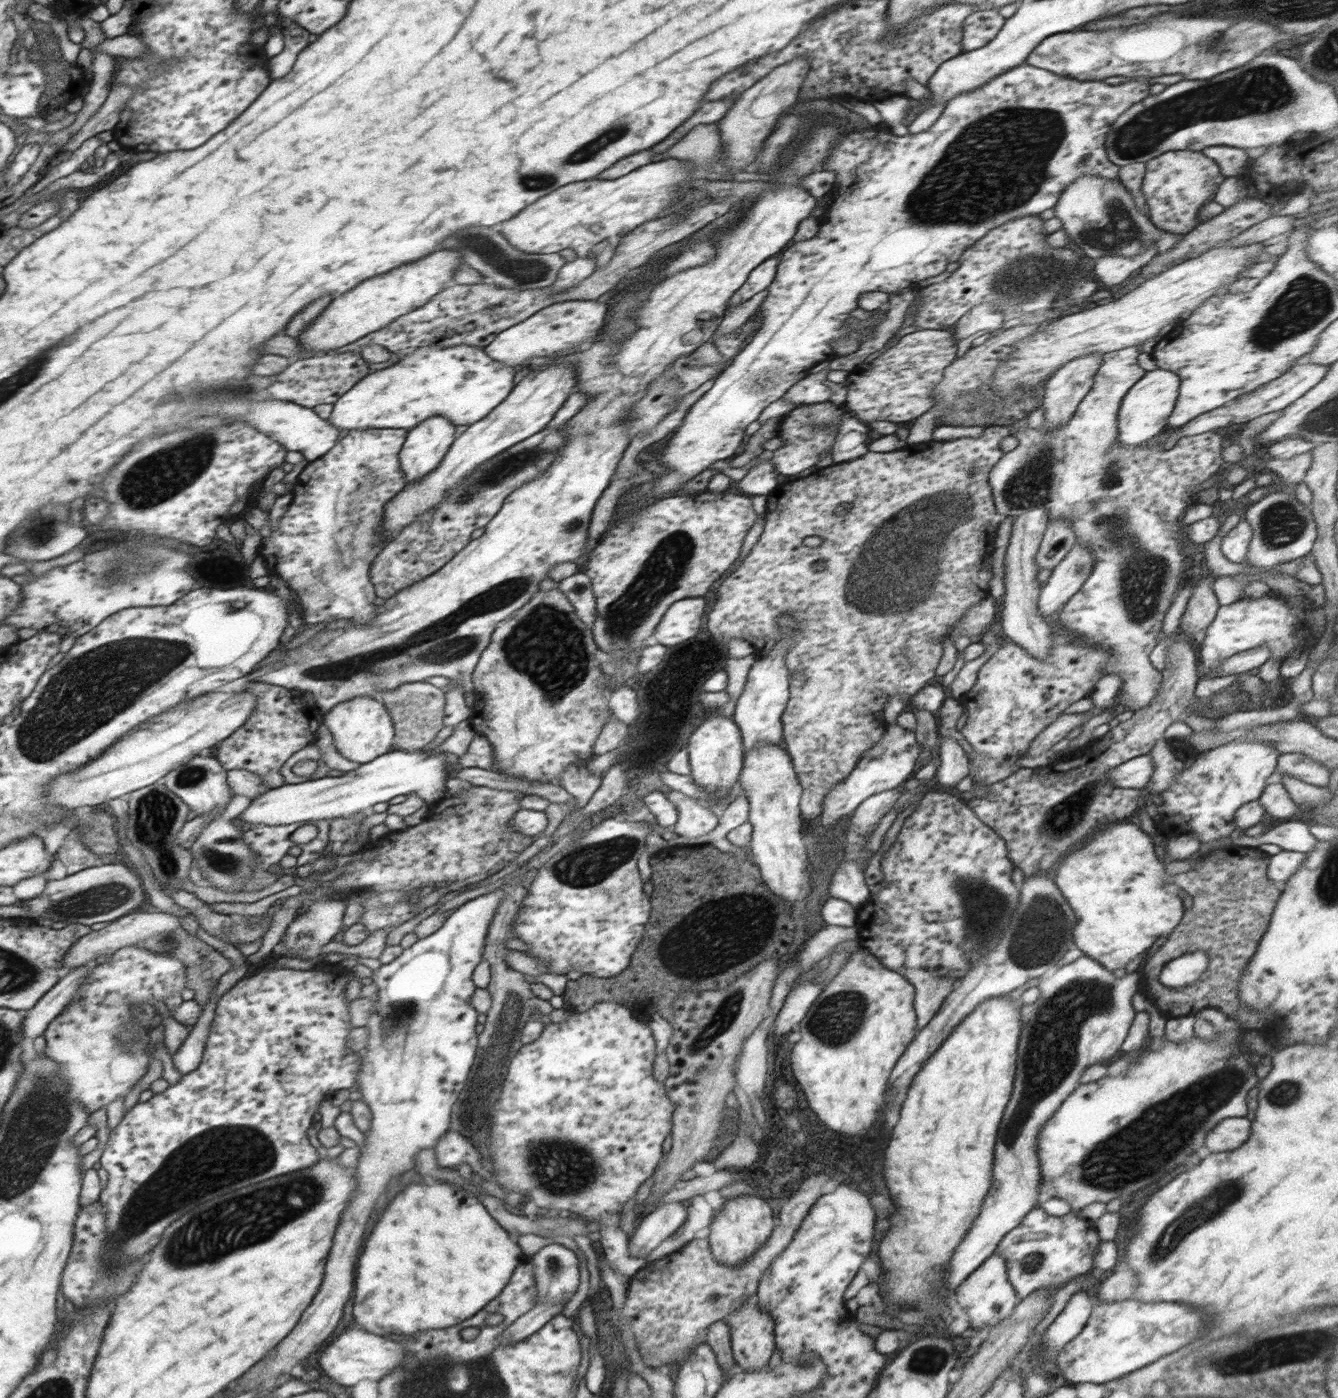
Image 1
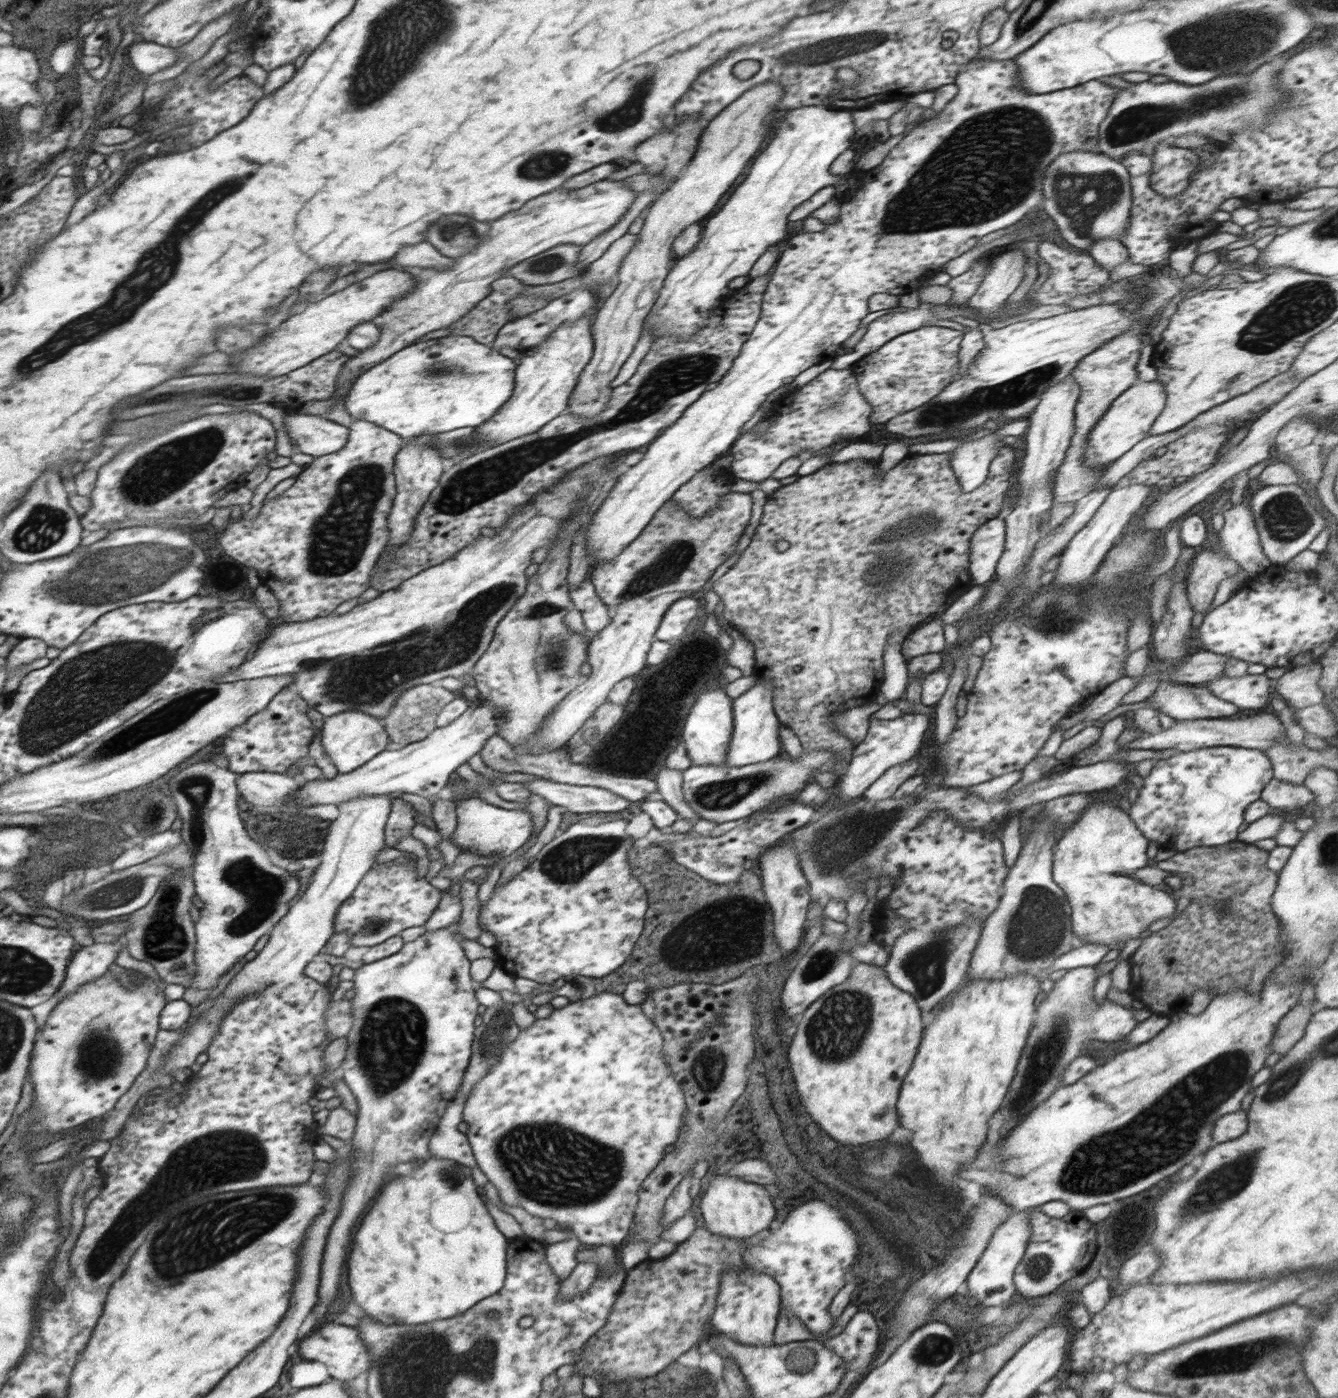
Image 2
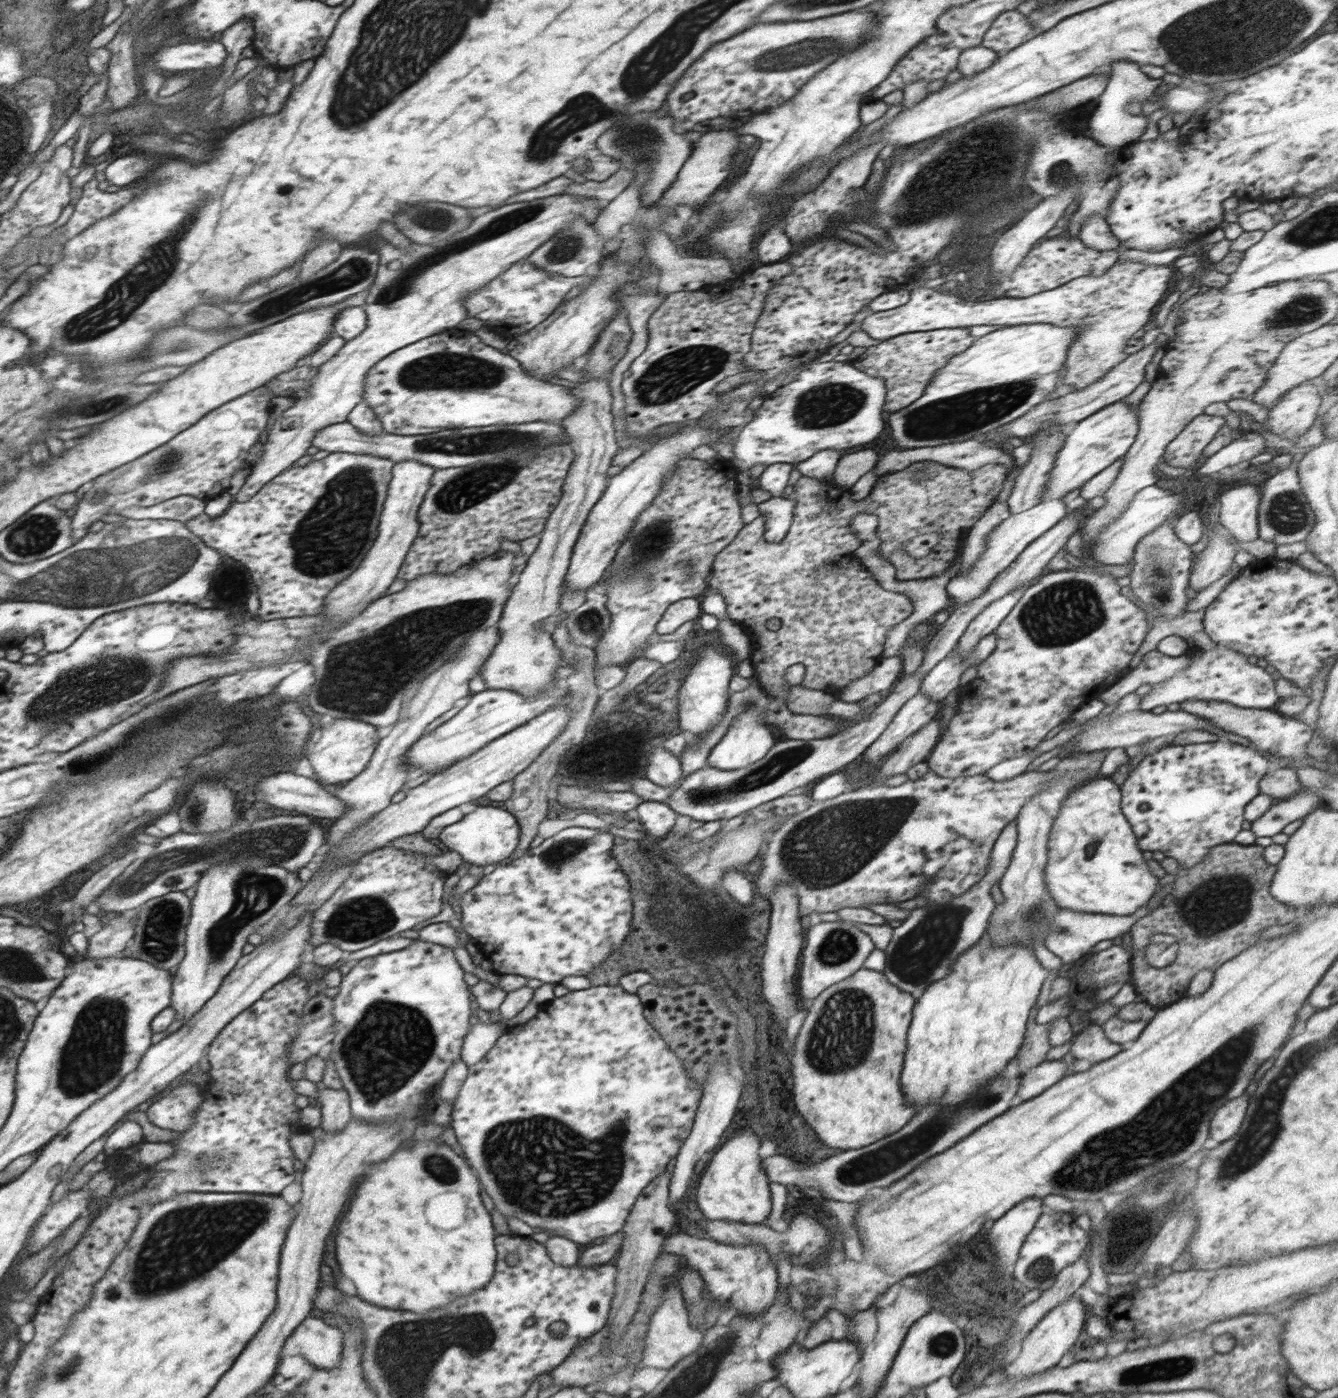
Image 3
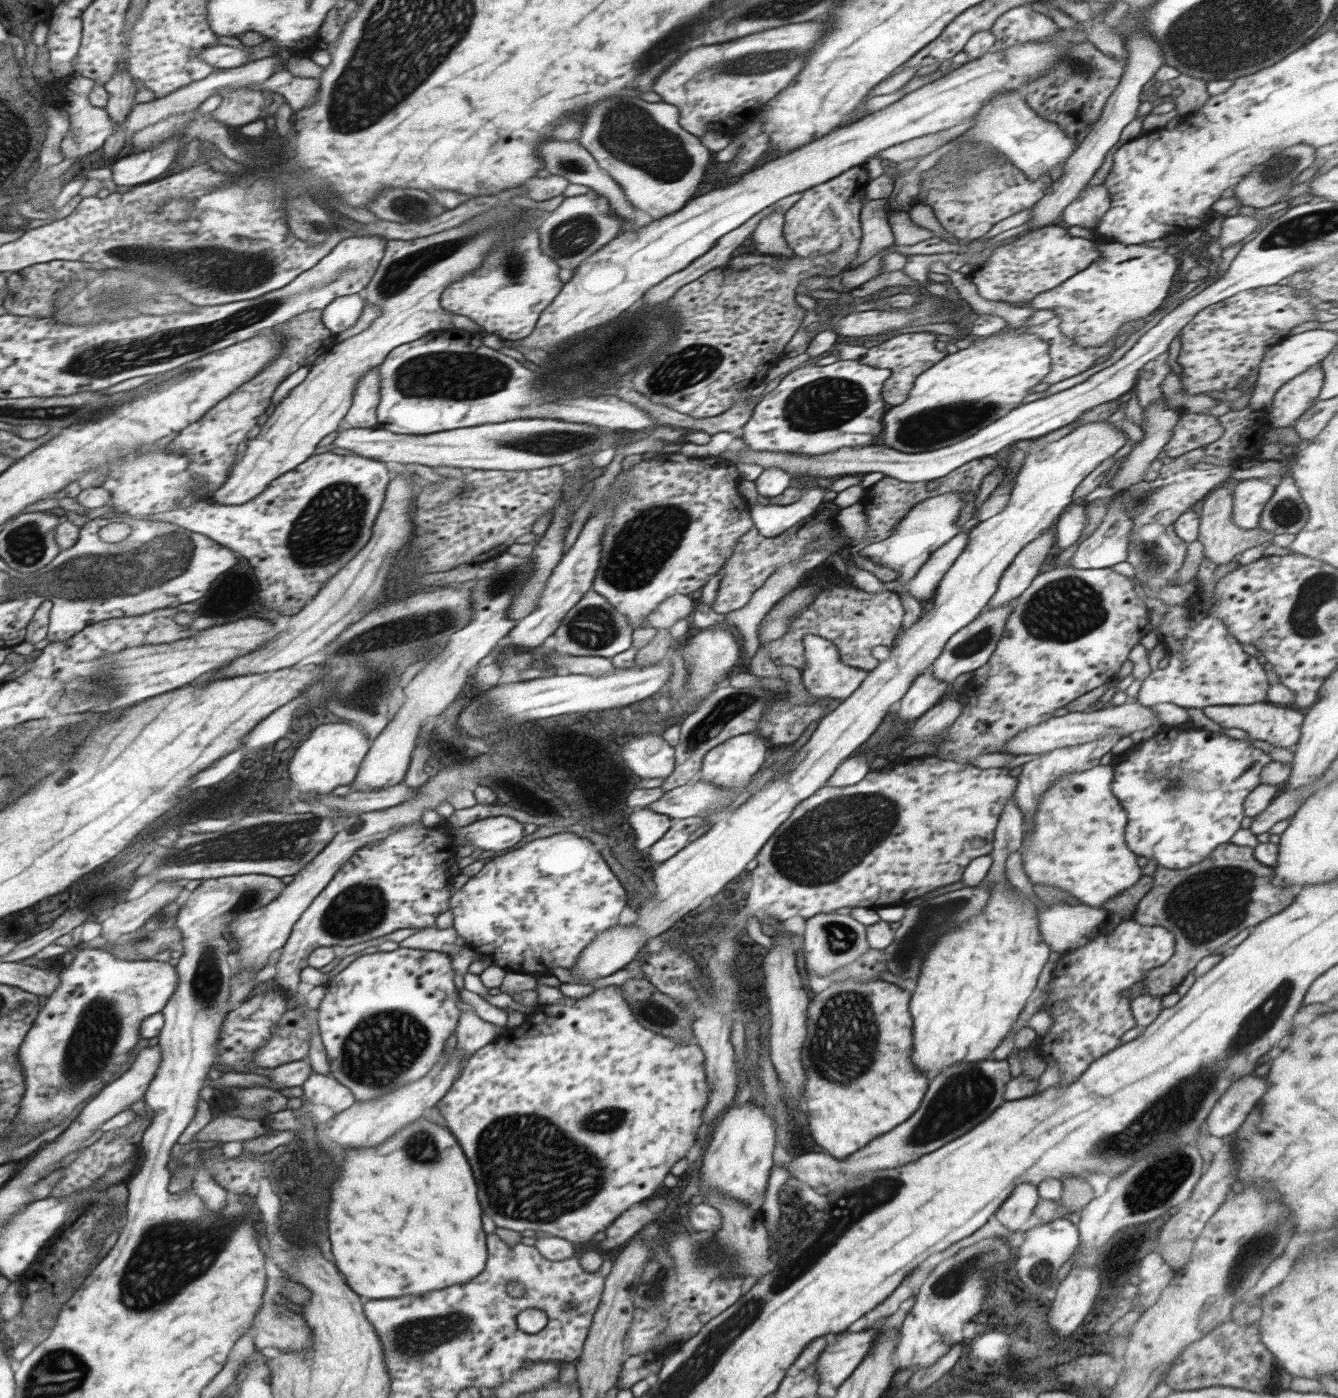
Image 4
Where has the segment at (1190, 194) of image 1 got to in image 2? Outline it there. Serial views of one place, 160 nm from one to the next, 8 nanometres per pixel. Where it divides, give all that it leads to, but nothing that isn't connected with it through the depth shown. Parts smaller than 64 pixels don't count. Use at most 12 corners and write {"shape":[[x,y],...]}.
{"shape":[[1156,145],[1151,189],[1184,192],[1200,164],[1194,150]]}

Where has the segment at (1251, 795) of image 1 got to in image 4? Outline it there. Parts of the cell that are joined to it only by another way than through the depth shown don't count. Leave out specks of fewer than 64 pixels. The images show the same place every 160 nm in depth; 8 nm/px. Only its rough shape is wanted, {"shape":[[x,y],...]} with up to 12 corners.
{"shape":[[1158,732],[1112,766],[1138,857],[1174,871],[1241,829],[1270,754]]}

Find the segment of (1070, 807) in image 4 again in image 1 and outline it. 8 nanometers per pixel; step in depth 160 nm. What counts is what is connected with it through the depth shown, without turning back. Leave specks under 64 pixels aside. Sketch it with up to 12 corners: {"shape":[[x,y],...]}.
{"shape":[[1138,824],[1053,872],[1074,947],[1114,972],[1186,911]]}

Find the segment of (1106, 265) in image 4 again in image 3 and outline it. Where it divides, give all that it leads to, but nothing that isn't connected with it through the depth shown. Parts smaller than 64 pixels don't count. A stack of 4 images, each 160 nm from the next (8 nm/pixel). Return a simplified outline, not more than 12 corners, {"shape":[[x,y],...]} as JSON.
{"shape":[[1115,264],[1024,298],[922,285],[868,316],[874,340],[939,329],[1076,328],[1063,384],[1090,387],[1129,355],[1173,272]]}

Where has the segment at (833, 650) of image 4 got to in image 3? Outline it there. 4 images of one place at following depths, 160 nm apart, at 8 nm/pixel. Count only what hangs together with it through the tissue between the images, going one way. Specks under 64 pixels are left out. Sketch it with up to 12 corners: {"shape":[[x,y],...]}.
{"shape":[[901,653],[884,657],[866,676],[833,695],[858,703],[891,689],[902,674]]}

